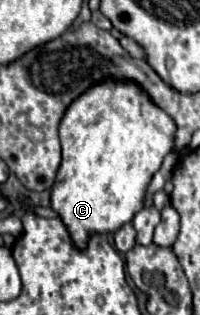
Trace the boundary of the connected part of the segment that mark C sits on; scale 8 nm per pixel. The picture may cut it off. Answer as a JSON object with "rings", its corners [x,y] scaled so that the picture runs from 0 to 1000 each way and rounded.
{"rings":[[[590,257],[590,270],[470,270],[450,295],[420,295],[330,346],[330,371],[300,390],[300,454],[310,524],[260,587],[250,657],[330,714],[370,784],[430,790],[460,746],[580,740],[720,657],[750,568],[870,460],[870,384],[810,346],[750,333],[750,308],[690,270],[630,270],[630,257]]]}

